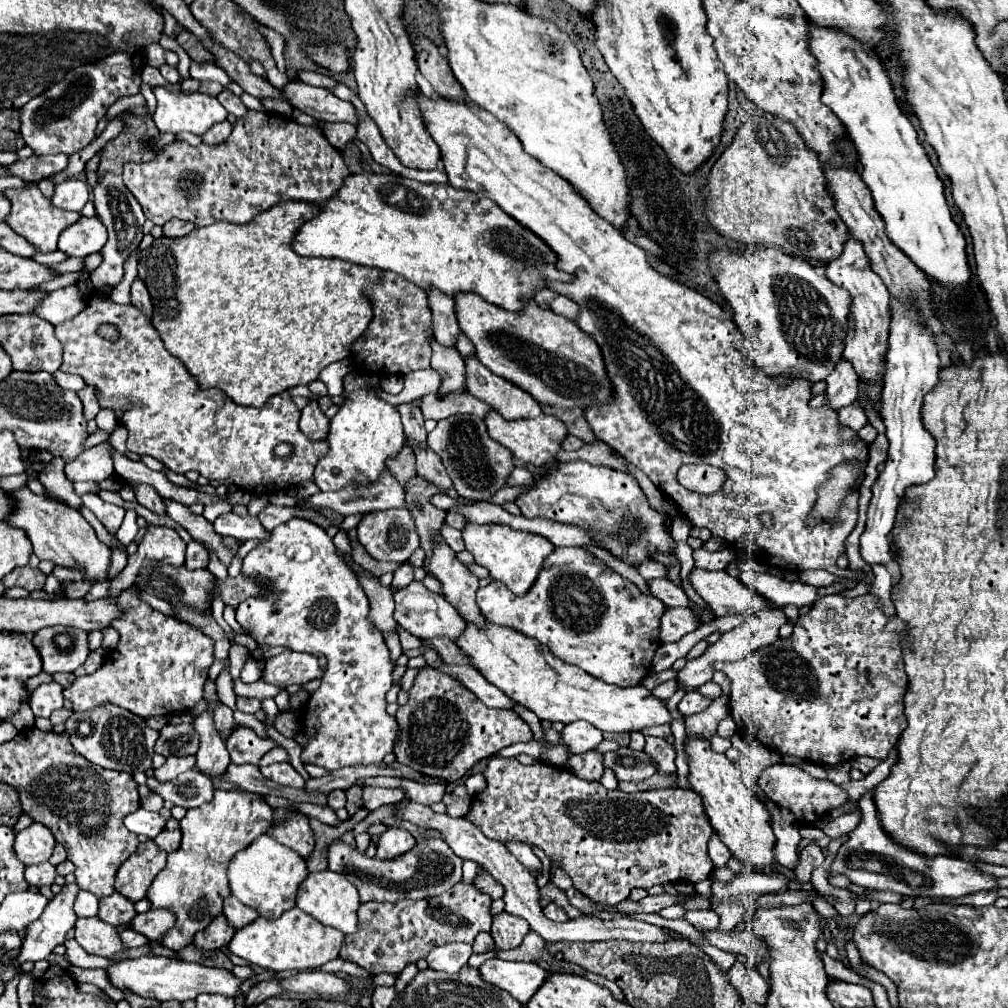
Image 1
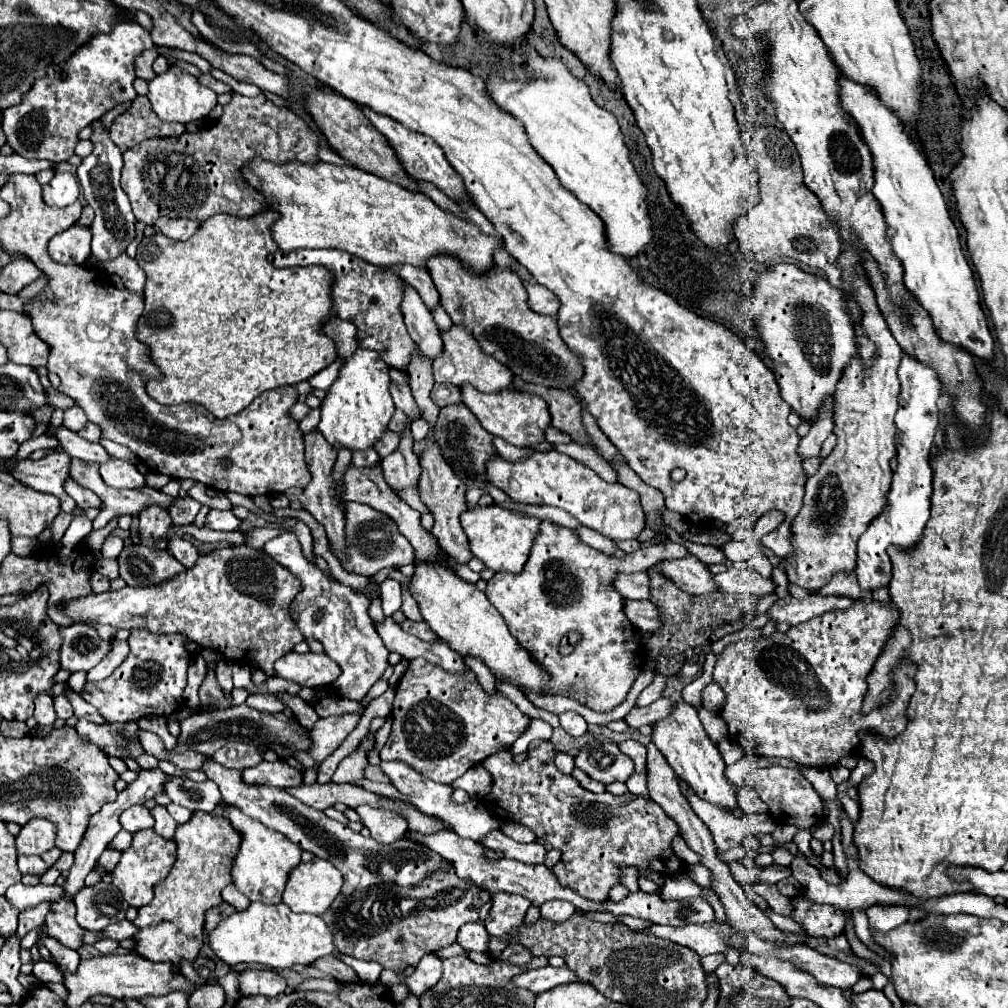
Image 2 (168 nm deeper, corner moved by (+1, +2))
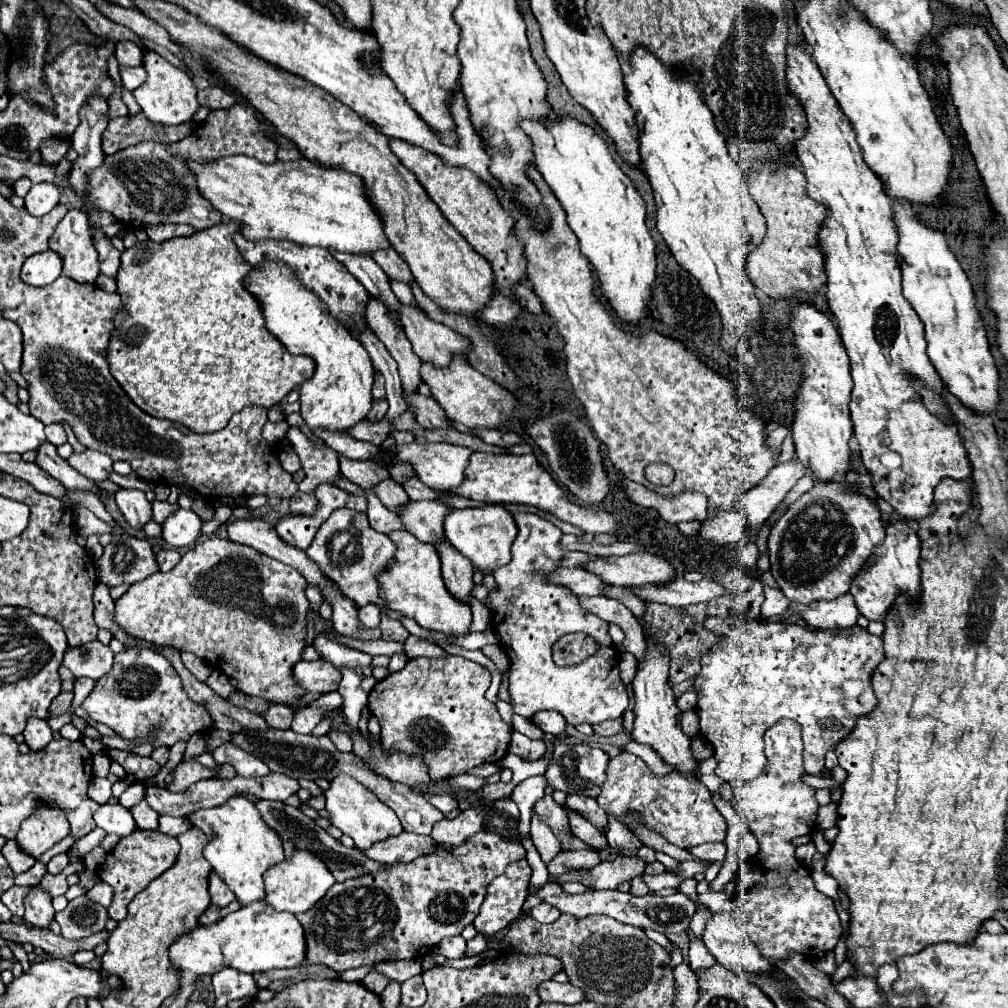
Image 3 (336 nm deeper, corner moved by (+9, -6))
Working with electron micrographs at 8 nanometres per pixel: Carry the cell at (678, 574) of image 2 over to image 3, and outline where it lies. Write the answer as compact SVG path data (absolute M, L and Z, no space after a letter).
M633 553L623 557L599 557L585 569L599 575L609 585L621 587L645 587L665 585L675 579L675 567L651 553Z

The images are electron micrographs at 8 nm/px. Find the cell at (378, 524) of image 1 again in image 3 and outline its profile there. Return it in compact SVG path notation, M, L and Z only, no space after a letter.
M335 509L331 517L319 527L313 543L305 553L357 605L363 607L373 601L375 605L381 605L383 611L389 611L387 601L381 599L377 577L393 563L395 551L397 547L393 545L393 541L385 533L375 531L369 525L365 513L357 513L353 509Z

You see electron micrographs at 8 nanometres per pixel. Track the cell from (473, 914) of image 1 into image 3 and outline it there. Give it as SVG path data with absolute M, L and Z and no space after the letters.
M481 831L459 847L437 845L437 849L439 851L417 857L411 863L389 865L383 873L335 883L313 909L297 915L307 933L307 957L303 965L325 963L333 971L347 971L363 965L375 965L377 961L423 957L425 949L433 949L443 937L461 935L461 931L477 917L487 885L505 873L513 861L525 859L521 843L509 843L491 831Z

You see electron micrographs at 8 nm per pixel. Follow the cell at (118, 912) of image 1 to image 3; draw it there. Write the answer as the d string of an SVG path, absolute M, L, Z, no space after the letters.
M81 895L65 907L65 911L55 915L55 921L61 925L61 933L67 939L83 939L97 931L105 929L109 915L107 909L87 895Z

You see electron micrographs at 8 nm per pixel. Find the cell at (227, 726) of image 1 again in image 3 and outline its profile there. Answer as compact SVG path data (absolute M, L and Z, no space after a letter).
M181 651L181 661L183 661L183 665L201 681L201 683L205 683L207 679L209 679L209 675L211 675L211 667L203 661L203 659L199 659L199 657L195 657L193 653L187 653L187 651Z

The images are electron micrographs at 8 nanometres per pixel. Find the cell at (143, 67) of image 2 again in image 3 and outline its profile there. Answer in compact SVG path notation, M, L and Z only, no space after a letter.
M119 41L115 57L121 67L141 67L141 49L131 41Z

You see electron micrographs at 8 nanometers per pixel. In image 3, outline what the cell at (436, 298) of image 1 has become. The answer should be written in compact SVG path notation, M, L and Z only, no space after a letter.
M387 249L387 251L377 251L373 253L373 259L377 261L377 265L387 273L389 279L393 281L401 281L407 285L413 285L413 275L411 269L405 265L405 261L395 253L395 249Z

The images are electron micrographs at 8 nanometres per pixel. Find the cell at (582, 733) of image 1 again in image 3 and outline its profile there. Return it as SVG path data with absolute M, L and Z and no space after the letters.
M539 711L533 715L533 721L539 729L543 729L545 733L551 733L551 735L563 735L565 727L567 727L565 717L557 711Z

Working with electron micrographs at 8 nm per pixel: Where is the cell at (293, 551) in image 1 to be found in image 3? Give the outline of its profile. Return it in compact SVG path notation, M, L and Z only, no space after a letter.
M319 633L315 639L315 649L321 653L321 659L333 663L337 669L365 669L371 665L373 657L357 651L337 639L329 639L329 633Z

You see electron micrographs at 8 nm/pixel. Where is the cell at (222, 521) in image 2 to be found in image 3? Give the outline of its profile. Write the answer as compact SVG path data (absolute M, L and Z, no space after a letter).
M179 509L163 523L161 537L173 547L185 547L185 545L195 543L203 535L201 527L203 527L203 521L201 517L197 517L197 513Z

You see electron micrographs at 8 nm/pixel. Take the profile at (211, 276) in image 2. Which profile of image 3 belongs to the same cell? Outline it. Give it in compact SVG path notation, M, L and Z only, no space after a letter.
M227 221L197 231L191 237L165 243L137 241L121 255L117 293L127 307L115 317L115 333L109 341L111 373L145 413L183 423L195 433L223 429L245 405L273 407L299 387L301 381L307 381L315 369L313 357L289 355L281 341L265 329L261 305L245 289L245 279L253 267L241 257L233 241L237 231L241 231L241 223Z

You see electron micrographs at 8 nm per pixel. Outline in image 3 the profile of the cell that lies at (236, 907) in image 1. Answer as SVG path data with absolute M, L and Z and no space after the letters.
M211 873L209 877L209 895L211 895L211 905L217 907L227 907L235 899L233 891L229 891L229 887L219 879L217 873Z

